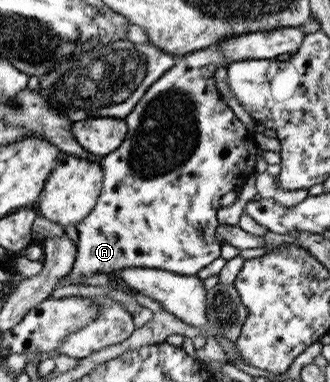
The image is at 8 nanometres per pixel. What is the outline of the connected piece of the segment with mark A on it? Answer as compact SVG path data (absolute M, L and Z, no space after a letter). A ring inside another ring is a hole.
M215 48L201 49L186 54L175 63L175 67L165 71L157 79L157 82L153 83L148 91L145 91L145 95L135 105L133 111L124 118L128 129L127 137L123 139L123 143L117 147L116 151L101 158L104 175L102 190L93 211L76 224L78 252L71 271L64 279L83 279L83 277L87 277L91 273L109 273L115 276L117 271L128 269L128 267L146 267L147 269L171 271L179 275L196 276L198 271L201 271L203 267L207 267L209 263L213 263L220 256L222 243L216 236L216 229L220 224L217 219L218 209L220 208L219 201L221 201L221 197L225 193L236 190L237 187L243 187L248 181L253 180L258 153L258 146L253 137L254 133L249 132L241 120L235 116L233 110L222 100L216 87L214 75L217 68L219 68L220 64L225 64L227 67L229 63Z

